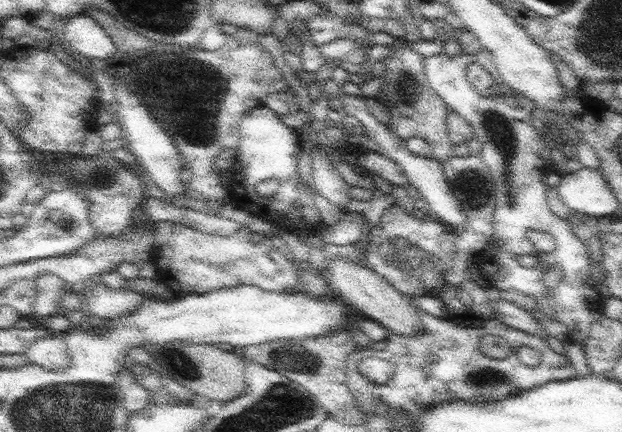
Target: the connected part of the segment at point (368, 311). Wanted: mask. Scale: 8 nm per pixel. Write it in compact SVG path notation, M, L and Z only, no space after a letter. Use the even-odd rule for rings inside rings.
M335 257L331 262L327 260L326 265L326 276L333 297L351 305L365 317L381 323L389 333L417 336L417 334L425 332L425 325L415 306L389 280L386 280L385 276L379 275L373 267L369 269L359 261L355 263L343 257Z

